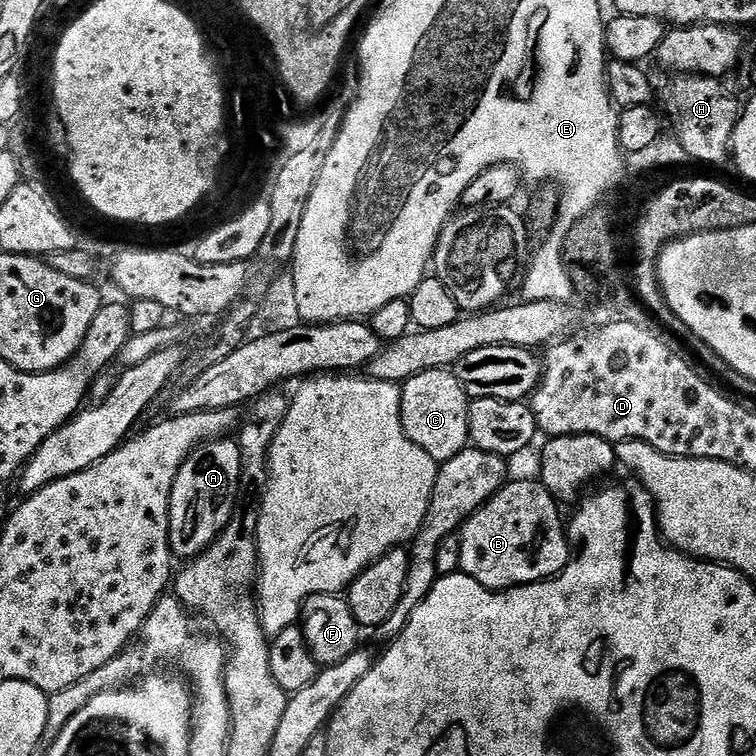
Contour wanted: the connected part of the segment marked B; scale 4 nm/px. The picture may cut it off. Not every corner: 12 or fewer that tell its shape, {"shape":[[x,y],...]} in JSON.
{"shape":[[505,483],[465,522],[460,571],[497,590],[560,575],[561,505]]}

